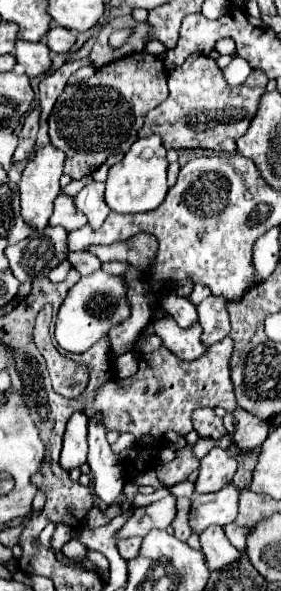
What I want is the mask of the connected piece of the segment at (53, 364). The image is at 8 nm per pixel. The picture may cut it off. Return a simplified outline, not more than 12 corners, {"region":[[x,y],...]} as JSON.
{"region":[[52,306],[37,315],[35,345],[53,389],[67,399],[85,393],[89,368],[57,351]]}

